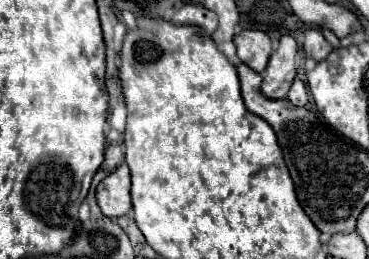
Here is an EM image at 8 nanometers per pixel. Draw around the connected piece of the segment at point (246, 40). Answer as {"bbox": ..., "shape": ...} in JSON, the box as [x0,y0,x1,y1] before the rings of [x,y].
{"bbox":[233,29,271,73],"shape":[[[247,29],[233,37],[237,45],[237,57],[249,65],[253,71],[261,73],[267,67],[267,61],[271,57],[271,41],[263,31]]]}

